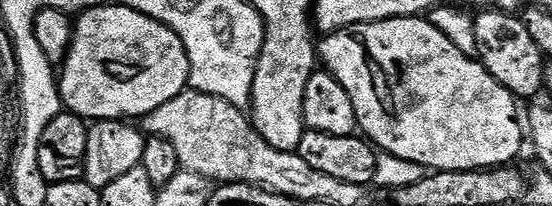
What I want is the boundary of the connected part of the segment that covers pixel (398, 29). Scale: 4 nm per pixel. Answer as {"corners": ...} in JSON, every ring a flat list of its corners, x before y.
{"corners":[[414,17,411,19,388,19,374,23,360,23,344,27,338,31,328,32,325,39,319,43,319,59,324,70,334,75,347,89,347,97,351,97,351,105,355,105,357,126,363,132,364,138,376,145,381,151,391,153,395,157,403,157,403,161,415,161,415,165,423,165,430,172,435,171,484,171,491,167,503,167,514,162,516,155,521,151,521,142,526,142,527,135,523,130,523,123,517,120,518,100,474,56,465,55,435,25,431,25,428,18]]}

